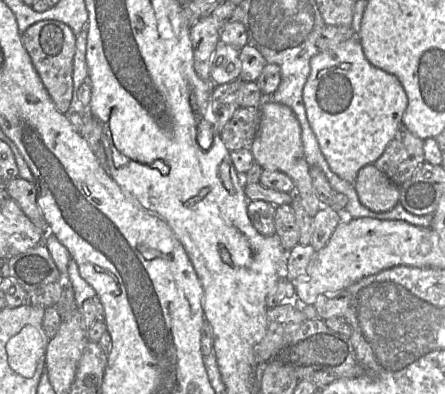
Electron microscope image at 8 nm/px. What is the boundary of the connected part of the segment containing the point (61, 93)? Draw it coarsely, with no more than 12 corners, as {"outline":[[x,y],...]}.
{"outline":[[42,20],[21,39],[57,110],[73,94],[76,35]]}

